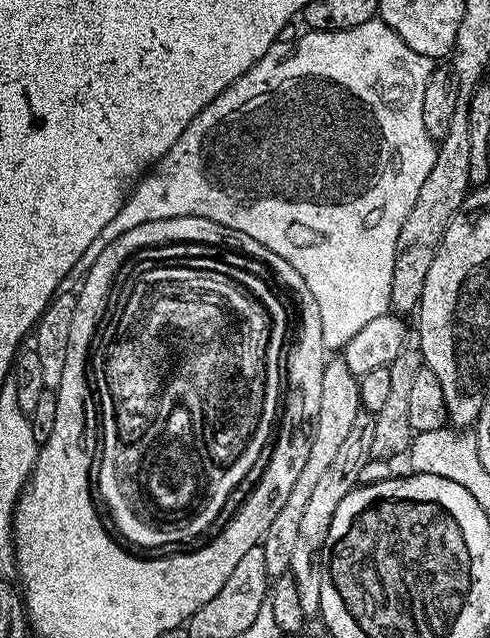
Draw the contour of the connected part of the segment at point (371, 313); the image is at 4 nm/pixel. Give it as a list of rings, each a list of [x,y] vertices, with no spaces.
[[[379,18],[370,22],[362,22],[362,26],[354,26],[350,30],[334,30],[333,32],[305,31],[305,36],[296,40],[291,48],[287,39],[281,38],[266,50],[266,54],[233,82],[210,106],[206,106],[186,130],[182,130],[182,138],[170,146],[170,150],[152,165],[150,171],[141,176],[140,183],[128,195],[128,201],[110,218],[102,234],[90,242],[90,250],[82,254],[76,264],[75,271],[83,274],[88,267],[106,250],[110,242],[114,242],[126,230],[134,230],[134,226],[142,226],[146,222],[158,222],[175,216],[201,216],[210,218],[212,224],[221,224],[228,228],[229,233],[241,237],[249,236],[254,242],[262,242],[273,257],[286,258],[298,274],[302,274],[302,282],[306,282],[310,294],[314,294],[314,302],[318,302],[318,318],[322,318],[322,342],[325,349],[343,350],[358,330],[369,325],[374,318],[387,313],[390,308],[390,278],[394,278],[394,258],[398,246],[398,234],[402,234],[402,222],[406,222],[406,214],[414,206],[418,198],[418,190],[422,190],[422,182],[430,175],[436,161],[437,141],[426,134],[426,125],[422,122],[422,94],[426,94],[426,82],[430,71],[427,56],[418,54],[406,46],[406,42],[396,39],[396,32]]]

